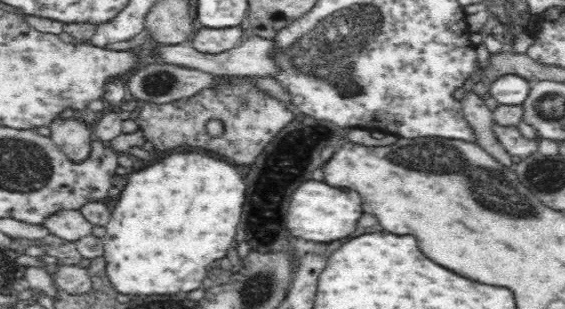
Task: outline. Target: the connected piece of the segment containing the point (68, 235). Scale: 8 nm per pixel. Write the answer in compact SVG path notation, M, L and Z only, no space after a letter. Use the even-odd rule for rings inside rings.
M58 210L52 214L43 224L49 232L59 238L75 241L84 236L91 235L91 224L80 210Z

